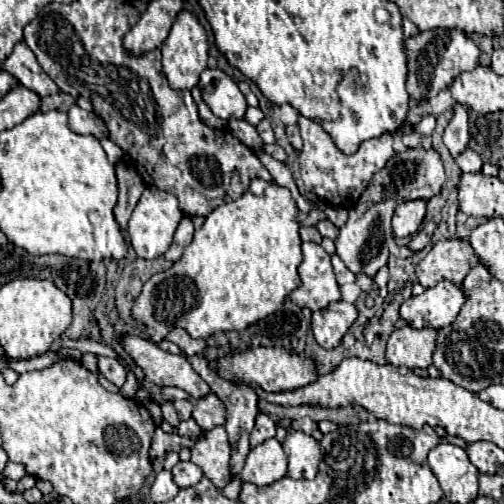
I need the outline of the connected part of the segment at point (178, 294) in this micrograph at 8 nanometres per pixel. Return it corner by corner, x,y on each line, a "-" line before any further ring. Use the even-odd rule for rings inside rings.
252,179
250,189
240,199
216,207
206,217
206,223
196,229
192,243
184,249
178,263
164,273
156,273
144,283
142,293
132,307
132,317
144,323
152,333
150,341
160,343
172,327
186,329
194,339
208,339
214,331
242,331
248,325
272,315
282,307
290,291
300,285
298,265
302,261
302,241
298,235
300,225
294,221
296,213
298,207
288,189
262,179

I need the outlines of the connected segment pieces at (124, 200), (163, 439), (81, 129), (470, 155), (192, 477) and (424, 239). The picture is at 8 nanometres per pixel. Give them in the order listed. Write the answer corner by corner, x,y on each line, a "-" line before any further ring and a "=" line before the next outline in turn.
116,167
116,179
118,179
118,203
114,207
114,217
120,225
122,231
128,229
128,219
142,195
142,191
146,189
142,177
136,173
136,169
132,167
=
160,427
154,433
152,445
150,445
150,461
156,461
158,457
162,457
168,451
180,451
182,447
192,447
196,441
180,437
178,433
164,433
=
74,105
68,111
68,125
74,133
80,133
80,135
94,135
96,139
102,139
108,135
104,121
100,121
100,117
96,117
96,113
84,111
78,105
=
466,147
458,157
456,157
456,163
458,167
464,171
464,173
480,173
480,167
482,167
482,159
476,151
472,151
470,147
=
180,461
174,469
172,469
174,481
178,483
180,489
192,487
202,479
202,469
198,465
194,465
192,461
=
426,223
426,225
412,237
412,241
408,243
408,249
414,251
414,253
422,251
422,249
430,243
430,237
432,237
434,229
436,229
436,223

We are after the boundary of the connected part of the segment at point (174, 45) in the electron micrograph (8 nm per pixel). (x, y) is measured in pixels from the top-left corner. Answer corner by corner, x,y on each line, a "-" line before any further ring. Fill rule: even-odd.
188,11
178,13
170,29
170,35
162,43
160,51
162,51
162,71
172,89
180,91
180,89
192,89
194,85
198,85
198,77
206,69
206,61
208,61
208,39
206,39
204,27
198,23
198,19
192,13

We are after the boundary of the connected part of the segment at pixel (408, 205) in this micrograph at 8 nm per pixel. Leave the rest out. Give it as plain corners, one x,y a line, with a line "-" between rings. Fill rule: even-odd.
414,199
414,201
404,201
396,207
394,217
392,217
392,229
396,237
408,237
414,235
424,219
426,213
426,201
424,199

